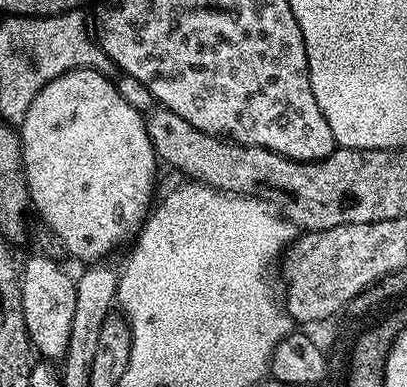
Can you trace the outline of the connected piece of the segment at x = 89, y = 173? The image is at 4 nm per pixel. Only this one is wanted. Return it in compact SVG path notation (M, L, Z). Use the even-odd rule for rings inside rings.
M81 67L56 77L56 81L48 81L48 85L44 85L40 93L36 93L32 105L28 105L28 113L24 113L24 121L20 124L20 138L22 167L26 171L26 188L30 194L30 207L38 210L37 218L48 224L52 233L56 233L56 237L60 237L65 254L75 255L76 258L83 259L83 264L93 265L110 257L106 255L112 254L117 247L124 246L126 242L129 244L142 230L142 225L152 210L150 198L154 195L154 170L160 167L160 160L152 149L152 141L148 137L143 112L132 109L132 105L128 105L128 101L120 97L117 86L107 76L101 75L92 67Z

